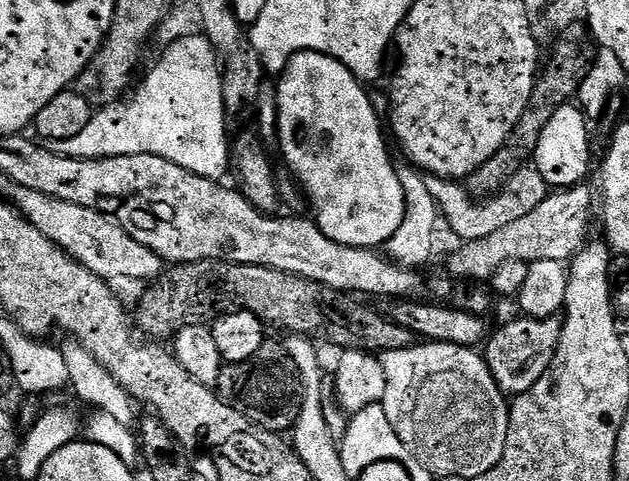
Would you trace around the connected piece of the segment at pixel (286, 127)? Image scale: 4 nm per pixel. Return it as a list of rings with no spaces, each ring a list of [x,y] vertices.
[[[302,50],[286,61],[278,82],[278,143],[290,165],[289,173],[304,191],[308,206],[314,209],[313,221],[332,240],[345,246],[382,248],[404,220],[406,204],[395,159],[390,159],[378,114],[366,95],[367,87],[340,60],[320,53]]]

